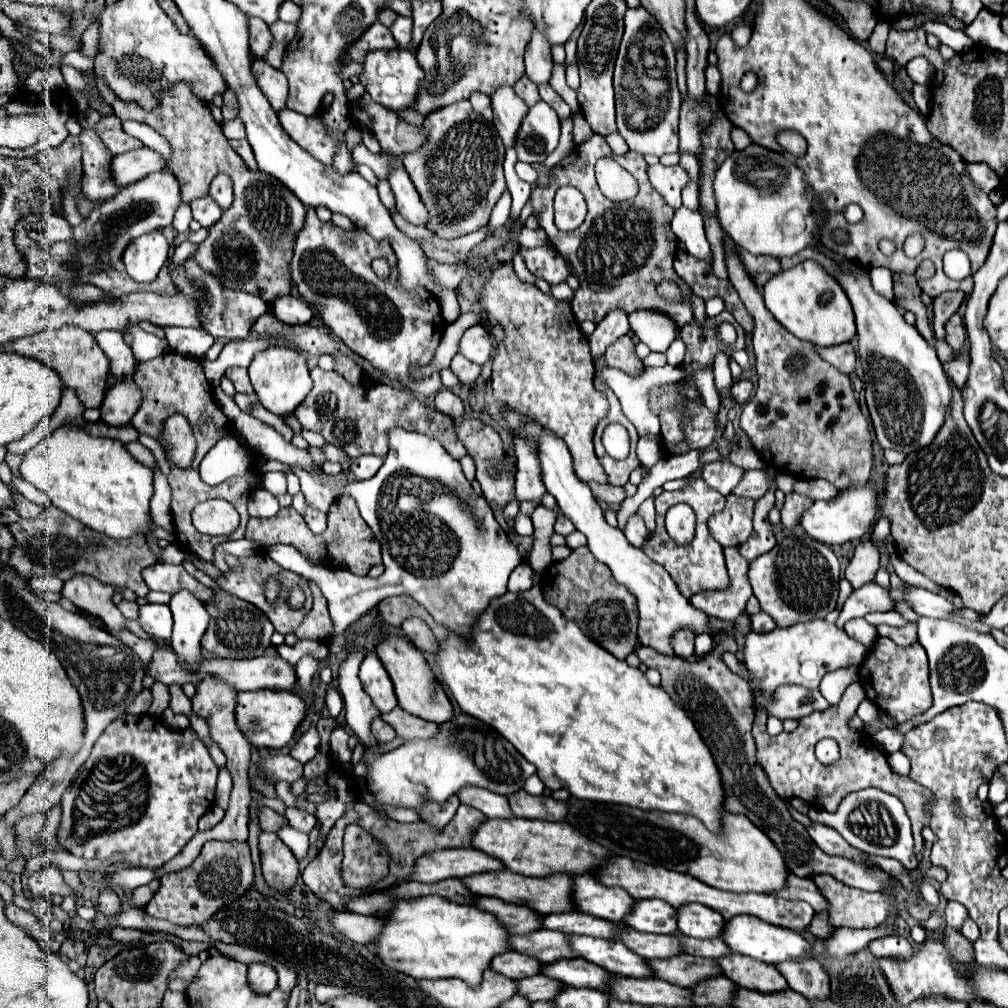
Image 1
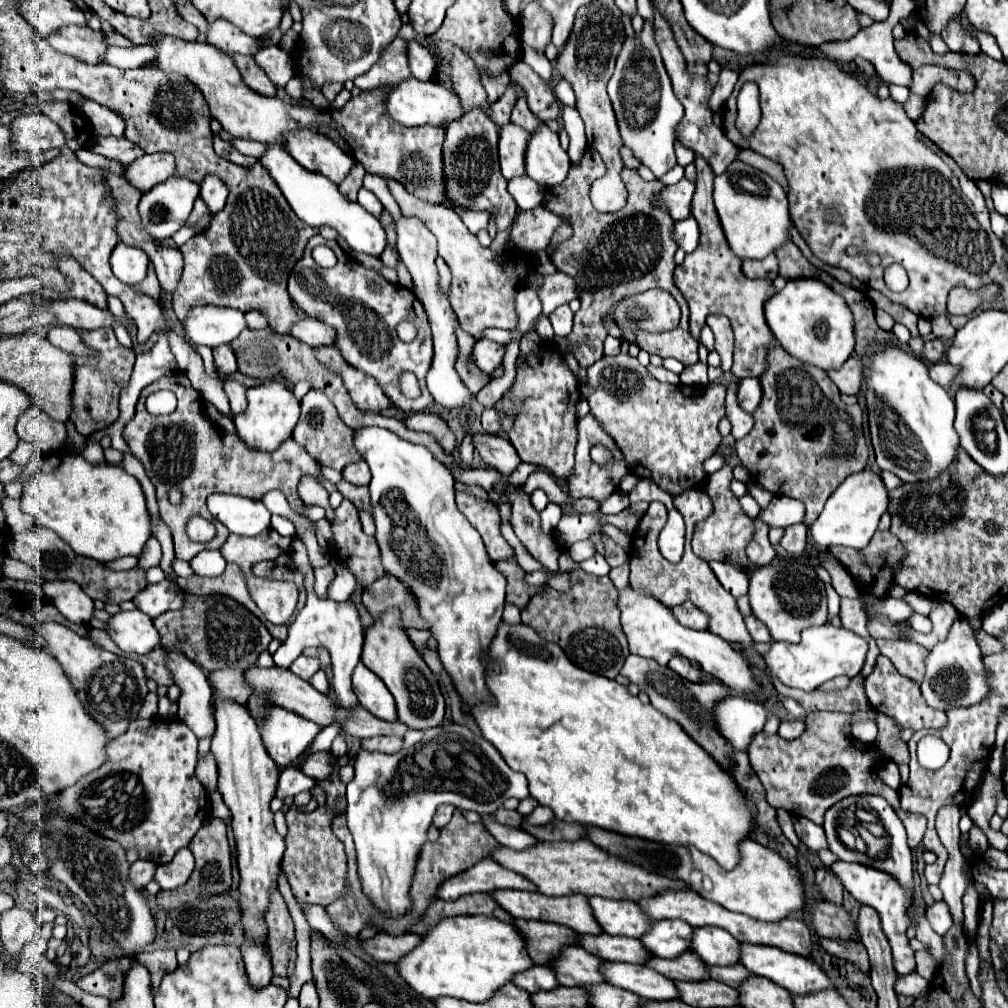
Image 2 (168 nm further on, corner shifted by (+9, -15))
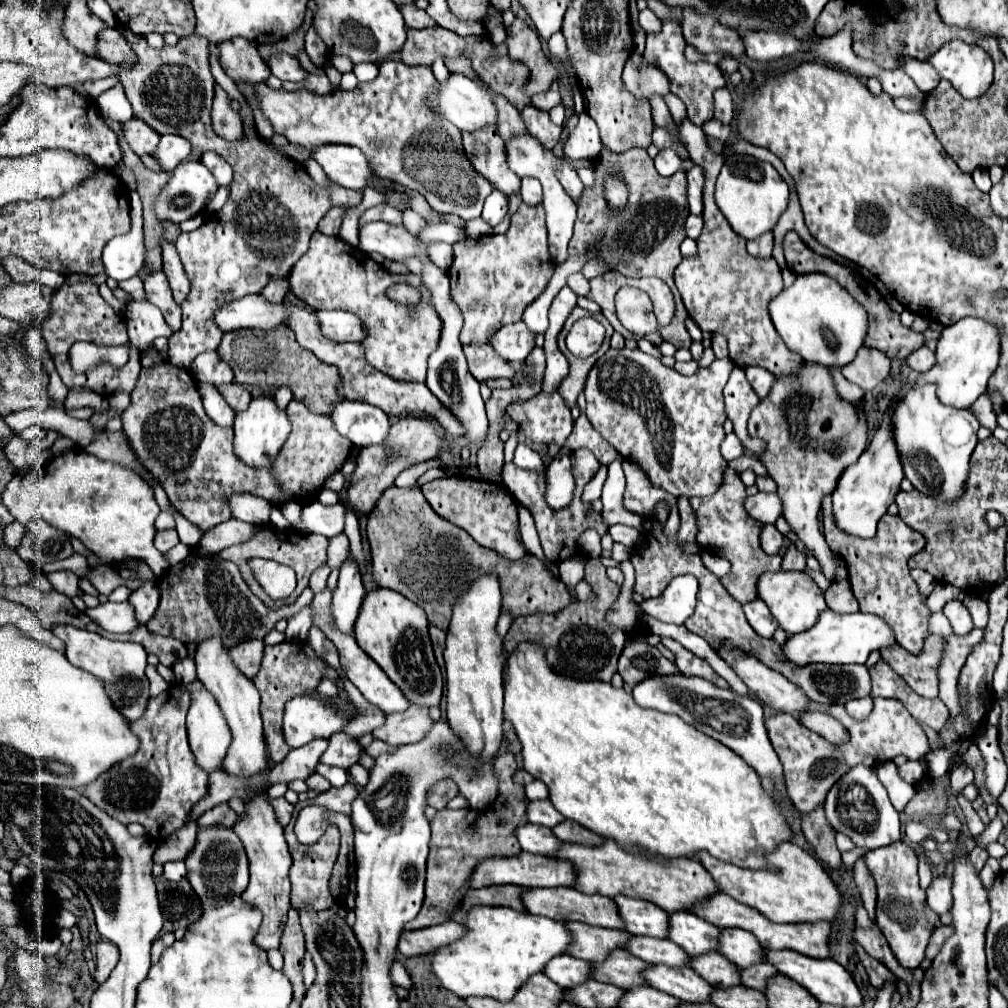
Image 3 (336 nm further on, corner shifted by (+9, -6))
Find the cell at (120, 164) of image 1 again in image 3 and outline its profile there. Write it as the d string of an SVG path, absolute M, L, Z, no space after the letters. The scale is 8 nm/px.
M165 134L161 136L161 142L153 158L157 158L167 172L171 172L179 162L187 160L189 154L191 154L191 142L187 142L187 138L179 138L177 134Z

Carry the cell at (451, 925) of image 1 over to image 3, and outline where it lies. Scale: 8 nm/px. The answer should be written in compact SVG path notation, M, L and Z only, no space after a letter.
M479 906L467 916L467 934L433 954L433 972L439 982L461 998L487 996L509 1002L531 974L543 972L547 962L569 950L573 936L563 922L515 912L511 908Z

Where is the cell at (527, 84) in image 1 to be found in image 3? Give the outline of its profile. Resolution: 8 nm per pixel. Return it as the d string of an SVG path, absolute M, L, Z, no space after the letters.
M527 106L525 110L521 110L521 116L525 120L525 126L527 126L529 134L535 134L535 138L539 138L539 142L543 142L543 146L547 150L553 150L557 146L561 128L555 126L549 120L549 114L547 112L537 110L535 106Z

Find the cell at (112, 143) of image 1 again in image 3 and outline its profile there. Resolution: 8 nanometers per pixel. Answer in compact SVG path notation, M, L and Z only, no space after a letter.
M135 116L123 124L123 132L125 132L129 146L133 148L137 156L151 156L161 138L159 134L155 134L155 130L151 130L147 124L143 124L143 120Z

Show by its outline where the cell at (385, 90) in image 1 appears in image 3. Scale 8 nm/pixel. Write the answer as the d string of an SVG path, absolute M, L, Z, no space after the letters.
M451 74L449 84L439 84L429 98L431 106L465 132L475 132L497 122L497 110L489 90L463 74Z

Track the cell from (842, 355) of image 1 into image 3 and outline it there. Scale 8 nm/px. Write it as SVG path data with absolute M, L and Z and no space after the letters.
M859 348L855 360L847 366L841 368L843 376L857 384L863 392L871 392L877 384L881 384L891 370L891 360L887 358L887 354L883 354L881 350L875 348Z

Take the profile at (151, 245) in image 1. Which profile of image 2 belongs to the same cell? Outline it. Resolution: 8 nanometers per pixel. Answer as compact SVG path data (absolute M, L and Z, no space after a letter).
M117 243L111 255L111 269L115 277L125 285L137 285L147 277L149 257L143 249L129 247L125 243Z

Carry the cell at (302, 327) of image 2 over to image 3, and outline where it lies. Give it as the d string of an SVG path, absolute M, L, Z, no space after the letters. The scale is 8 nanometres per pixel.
M323 310L317 312L321 330L327 338L335 342L363 342L367 336L367 328L359 320L359 316L343 310Z

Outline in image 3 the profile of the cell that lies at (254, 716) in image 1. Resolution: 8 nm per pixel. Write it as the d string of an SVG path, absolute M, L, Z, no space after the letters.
M297 696L289 700L285 708L285 742L291 748L299 748L315 738L331 738L341 732L347 722L349 718L343 718L339 710L331 710L327 702L319 702L311 696Z

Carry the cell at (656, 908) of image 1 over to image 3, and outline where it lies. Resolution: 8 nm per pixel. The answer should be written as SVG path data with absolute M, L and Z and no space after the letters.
M675 912L669 916L669 940L687 950L689 956L701 956L719 948L721 928L711 926L693 912Z

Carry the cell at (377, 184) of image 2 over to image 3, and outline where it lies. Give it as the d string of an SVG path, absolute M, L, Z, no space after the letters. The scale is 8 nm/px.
M407 210L403 212L403 224L409 232L416 234L426 226L426 221L413 210Z

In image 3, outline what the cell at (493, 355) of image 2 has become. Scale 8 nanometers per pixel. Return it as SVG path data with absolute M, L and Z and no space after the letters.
M523 322L507 324L493 334L489 344L499 356L503 356L509 362L517 362L519 366L535 348L535 332L531 332Z

